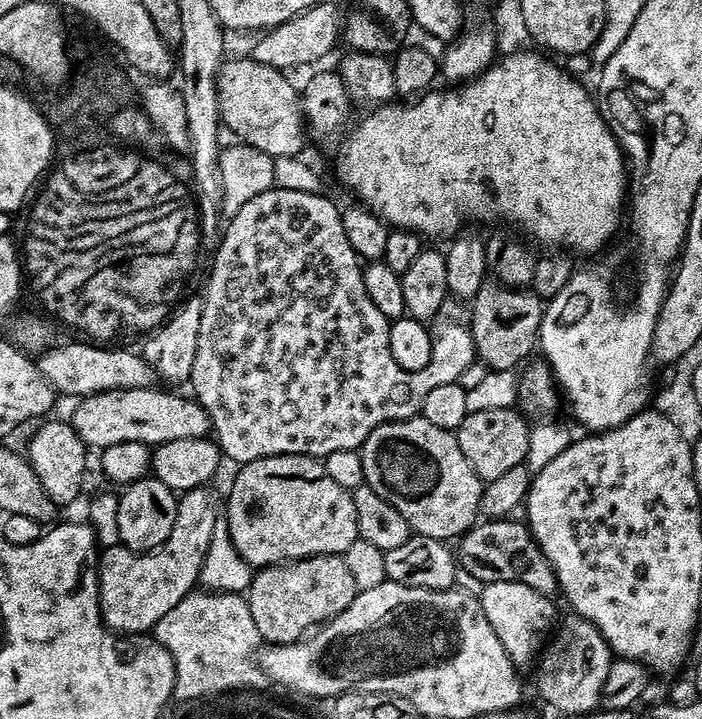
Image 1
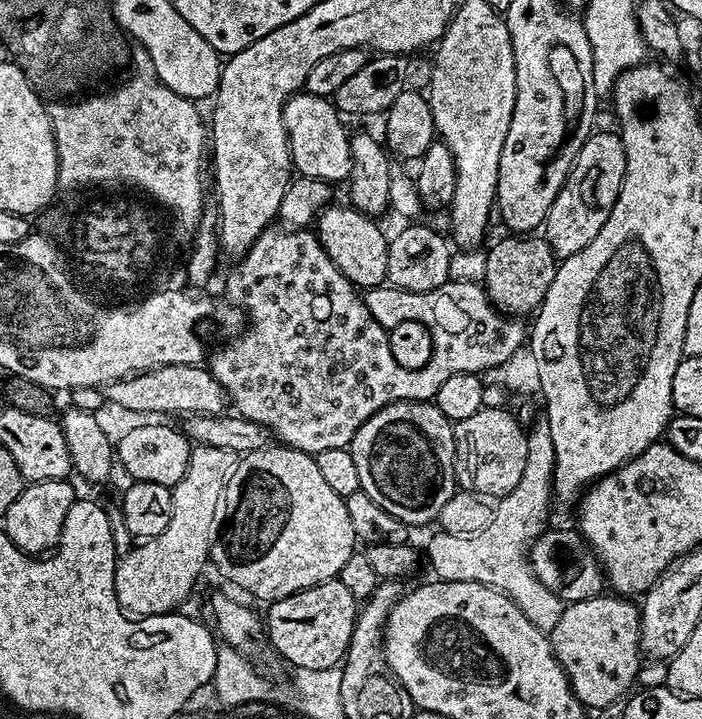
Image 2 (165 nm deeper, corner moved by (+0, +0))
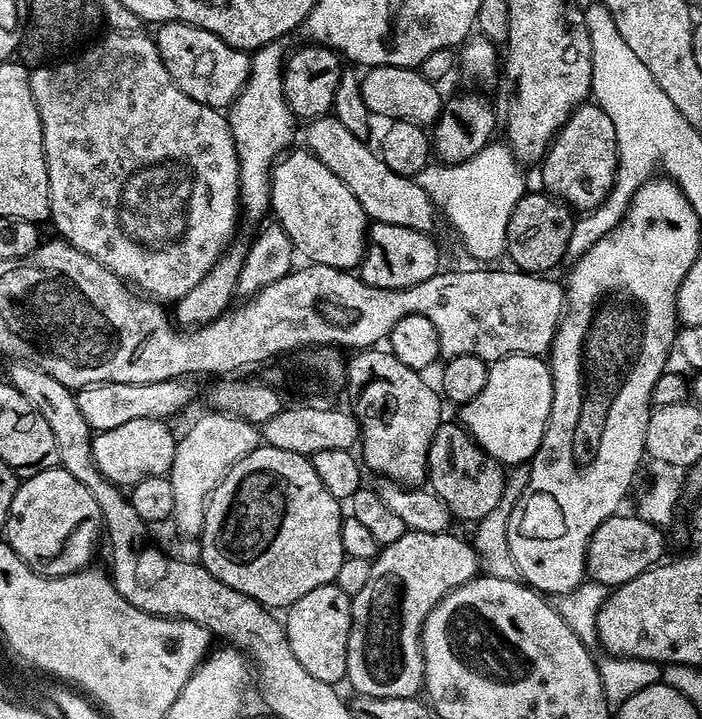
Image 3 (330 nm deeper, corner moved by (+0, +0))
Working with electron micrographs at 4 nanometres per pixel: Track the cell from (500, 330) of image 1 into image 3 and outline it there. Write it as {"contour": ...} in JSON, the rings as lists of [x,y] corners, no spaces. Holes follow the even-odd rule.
{"contour":[[[547,193],[521,195],[507,226],[507,257],[519,271],[543,275],[567,257],[576,218],[569,206]]]}

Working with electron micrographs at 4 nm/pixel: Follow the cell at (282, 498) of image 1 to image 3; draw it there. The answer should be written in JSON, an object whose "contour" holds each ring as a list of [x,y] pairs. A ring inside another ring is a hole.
{"contour":[[[267,446],[255,448],[253,452],[246,454],[246,458],[242,458],[232,467],[222,478],[222,482],[218,482],[218,486],[213,490],[212,496],[208,500],[204,528],[198,537],[198,543],[200,543],[199,563],[203,564],[206,570],[210,570],[210,574],[214,574],[214,578],[218,578],[218,582],[254,598],[265,608],[286,610],[294,602],[298,602],[298,598],[302,598],[302,594],[310,594],[310,590],[318,590],[318,586],[326,586],[335,581],[339,567],[342,566],[345,559],[342,550],[342,534],[340,533],[342,530],[342,511],[340,512],[340,508],[342,508],[341,501],[336,500],[334,494],[330,494],[330,490],[326,490],[326,486],[322,486],[322,481],[319,480],[317,472],[314,471],[314,466],[309,457],[294,454],[294,450],[278,450]]]}

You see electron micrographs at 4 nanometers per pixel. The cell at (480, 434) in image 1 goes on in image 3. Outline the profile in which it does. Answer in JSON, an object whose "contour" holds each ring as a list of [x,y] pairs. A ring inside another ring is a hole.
{"contour":[[[442,422],[430,442],[428,455],[428,479],[431,491],[452,511],[459,520],[479,522],[498,506],[506,483],[505,465],[499,464],[486,450],[482,450],[472,439],[472,435],[459,422]]]}

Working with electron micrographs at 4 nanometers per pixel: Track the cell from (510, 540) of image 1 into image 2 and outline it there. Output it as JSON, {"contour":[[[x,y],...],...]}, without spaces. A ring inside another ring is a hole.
{"contour":[[[552,528],[549,532],[541,531],[533,539],[528,550],[528,562],[532,565],[534,574],[548,590],[554,590],[558,598],[565,602],[582,602],[586,598],[601,595],[606,588],[606,577],[596,553],[588,547],[588,541],[580,535],[579,531],[568,528]]]}

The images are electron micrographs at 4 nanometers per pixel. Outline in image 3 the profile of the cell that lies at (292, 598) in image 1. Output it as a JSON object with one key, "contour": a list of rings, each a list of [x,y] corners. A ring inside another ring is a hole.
{"contour":[[[334,582],[326,586],[318,586],[318,590],[310,590],[310,594],[302,594],[298,602],[294,602],[286,609],[285,616],[288,617],[283,617],[282,623],[286,630],[286,638],[290,642],[290,650],[294,650],[294,658],[298,658],[298,662],[302,662],[302,667],[310,674],[314,674],[318,682],[339,685],[339,680],[343,681],[348,674],[346,658],[352,625],[352,597],[343,593]]]}

